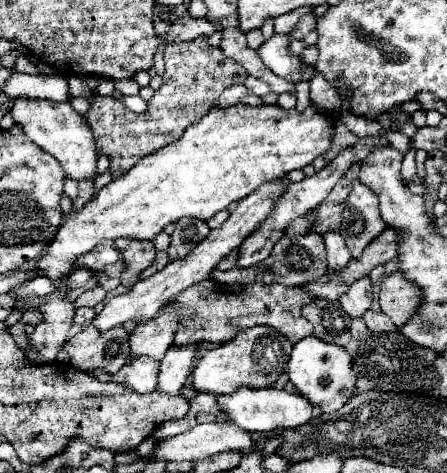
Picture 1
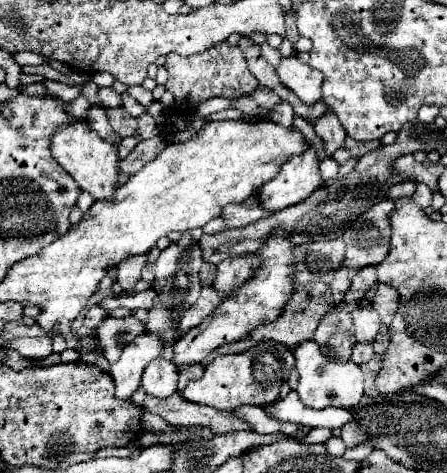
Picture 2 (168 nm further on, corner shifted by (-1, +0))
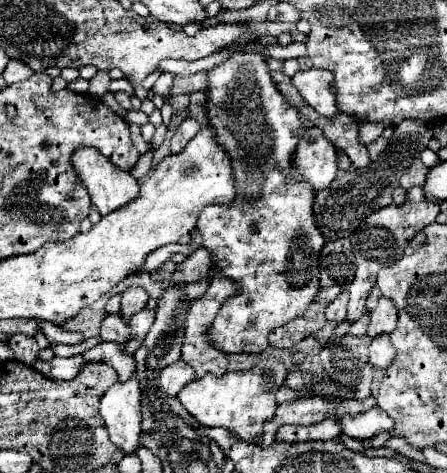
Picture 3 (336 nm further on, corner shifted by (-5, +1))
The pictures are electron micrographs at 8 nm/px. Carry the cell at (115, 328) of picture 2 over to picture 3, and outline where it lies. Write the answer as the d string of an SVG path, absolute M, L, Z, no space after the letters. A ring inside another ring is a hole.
M143 309L143 311L139 311L139 313L135 313L135 315L131 317L129 327L131 327L133 339L125 345L125 353L133 355L133 353L141 347L141 343L143 343L145 335L147 335L149 327L153 325L153 321L155 321L155 311L153 311L153 309Z

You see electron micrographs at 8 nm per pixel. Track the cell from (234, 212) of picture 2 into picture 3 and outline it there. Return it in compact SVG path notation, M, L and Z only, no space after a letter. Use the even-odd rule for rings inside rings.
M237 51L207 73L207 83L205 117L217 143L231 159L237 195L229 205L205 207L199 213L197 229L203 237L201 245L211 253L213 269L239 285L235 295L221 305L215 323L211 325L211 339L215 339L215 345L225 353L263 353L269 347L267 335L287 321L301 317L319 293L319 253L327 239L313 217L317 191L307 181L289 179L293 153L305 135L305 127L299 109L279 93L271 79L265 55L259 51Z

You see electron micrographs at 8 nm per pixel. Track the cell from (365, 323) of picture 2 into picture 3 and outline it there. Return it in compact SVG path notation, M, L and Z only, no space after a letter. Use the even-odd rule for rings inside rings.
M381 335L379 339L373 339L369 345L369 363L375 369L385 371L395 359L395 347L389 341L389 335Z

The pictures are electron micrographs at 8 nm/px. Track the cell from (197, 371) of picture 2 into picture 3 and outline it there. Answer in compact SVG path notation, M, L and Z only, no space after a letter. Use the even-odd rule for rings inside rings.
M213 273L211 277L211 285L209 285L209 291L199 299L195 301L189 309L189 315L187 315L187 325L185 325L185 335L183 335L183 349L181 349L181 359L185 363L189 363L193 369L195 369L195 375L197 377L203 377L207 373L213 373L215 377L221 377L227 372L227 355L217 349L213 345L213 341L207 337L207 331L219 311L219 307L223 305L223 299L231 297L235 293L235 283L231 283L231 279L223 279L219 273Z

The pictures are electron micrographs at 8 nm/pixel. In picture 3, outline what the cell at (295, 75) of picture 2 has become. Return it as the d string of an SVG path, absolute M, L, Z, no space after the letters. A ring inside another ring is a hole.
M323 69L299 71L293 77L293 85L299 89L301 97L319 115L331 119L337 113L341 113L341 109L337 107L337 99L335 99L335 85L333 85L331 71L323 71Z

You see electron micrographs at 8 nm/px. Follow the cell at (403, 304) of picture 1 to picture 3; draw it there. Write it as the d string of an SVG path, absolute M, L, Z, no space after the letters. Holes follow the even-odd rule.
M381 297L379 303L377 303L377 309L371 313L367 335L377 337L377 335L383 335L383 333L393 333L395 325L397 325L395 305L389 303L387 297Z

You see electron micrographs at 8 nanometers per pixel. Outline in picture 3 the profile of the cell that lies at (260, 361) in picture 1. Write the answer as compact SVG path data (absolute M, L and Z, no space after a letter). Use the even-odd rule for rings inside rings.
M277 361L277 365L273 365L271 369L253 367L251 371L227 373L223 377L205 375L201 379L187 383L177 395L177 399L199 421L199 425L225 427L241 441L261 443L263 423L275 417L275 411L277 411L275 393L277 393L277 387L285 383L285 379L287 379L287 369L281 361Z

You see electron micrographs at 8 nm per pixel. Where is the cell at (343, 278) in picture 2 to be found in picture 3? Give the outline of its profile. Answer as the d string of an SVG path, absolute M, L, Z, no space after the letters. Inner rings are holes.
M343 291L329 307L327 307L327 313L325 313L325 317L327 317L327 321L333 321L333 323L341 323L341 321L345 321L345 313L347 313L347 293Z

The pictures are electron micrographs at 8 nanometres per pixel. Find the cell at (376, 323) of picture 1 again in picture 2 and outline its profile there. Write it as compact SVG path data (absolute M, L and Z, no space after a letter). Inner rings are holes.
M382 326L379 334L376 337L376 341L373 344L375 353L379 355L383 354L386 351L389 342L390 342L389 329L386 326Z

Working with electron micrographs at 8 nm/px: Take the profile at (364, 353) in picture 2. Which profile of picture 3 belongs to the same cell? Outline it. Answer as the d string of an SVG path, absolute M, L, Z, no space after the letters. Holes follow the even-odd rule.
M369 365L367 369L363 369L363 373L361 373L361 375L363 375L363 377L359 380L355 391L355 399L357 399L357 401L363 401L363 399L371 397L374 368Z

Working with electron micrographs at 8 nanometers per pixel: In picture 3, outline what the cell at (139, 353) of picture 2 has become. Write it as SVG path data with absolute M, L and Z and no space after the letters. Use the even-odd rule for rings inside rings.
M137 375L125 383L115 383L101 399L101 417L111 435L111 443L125 455L133 455L141 437L141 391Z

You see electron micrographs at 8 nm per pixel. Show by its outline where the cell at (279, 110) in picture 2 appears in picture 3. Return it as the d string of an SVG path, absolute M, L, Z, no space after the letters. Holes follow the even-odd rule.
M317 127L307 129L295 151L291 179L305 179L317 191L327 187L337 177L337 149Z

